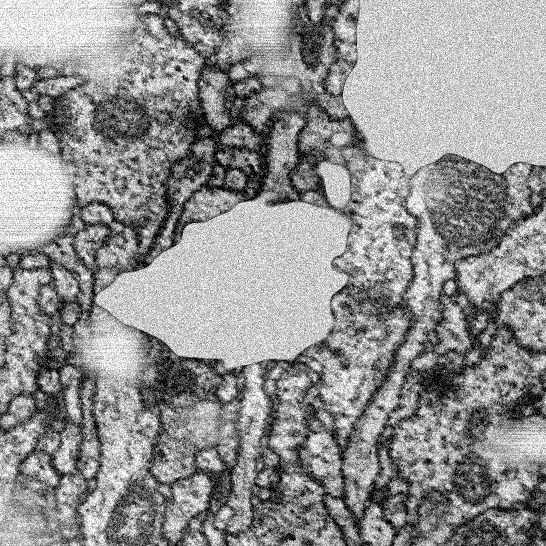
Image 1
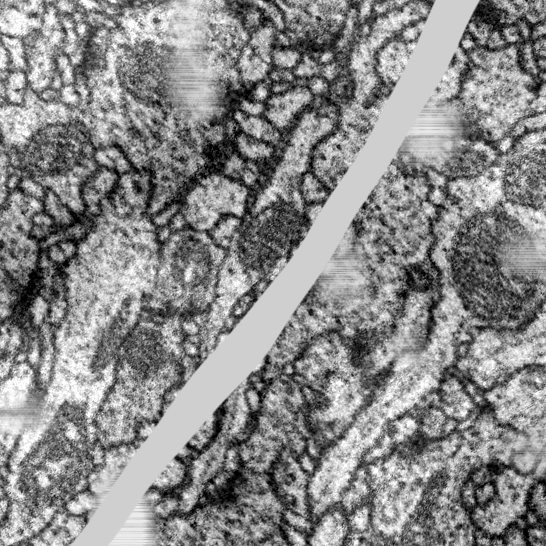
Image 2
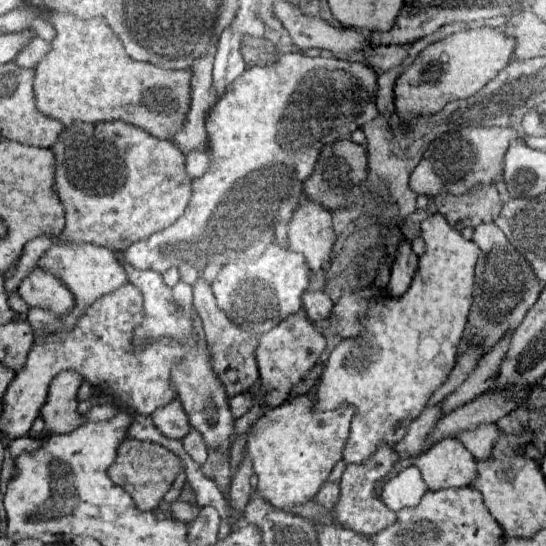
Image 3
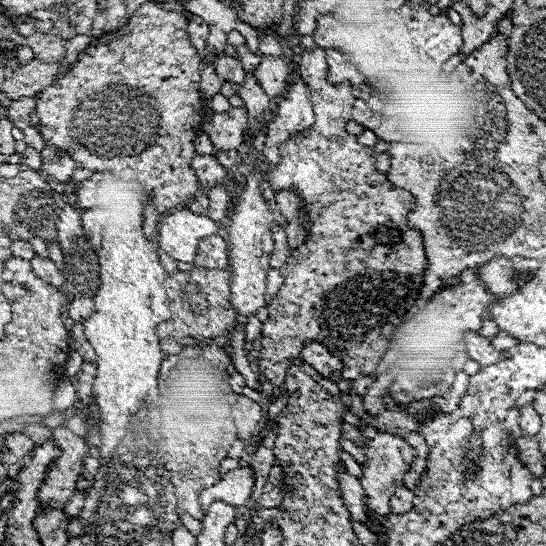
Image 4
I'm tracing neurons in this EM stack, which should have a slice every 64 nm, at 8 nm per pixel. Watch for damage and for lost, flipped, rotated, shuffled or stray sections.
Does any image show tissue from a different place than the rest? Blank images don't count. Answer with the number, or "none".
3

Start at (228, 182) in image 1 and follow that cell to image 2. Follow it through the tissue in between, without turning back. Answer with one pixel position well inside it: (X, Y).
(249, 177)

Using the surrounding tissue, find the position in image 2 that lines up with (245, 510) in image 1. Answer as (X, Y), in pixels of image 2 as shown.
(194, 502)

